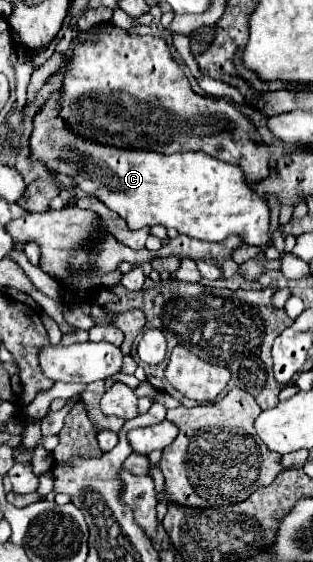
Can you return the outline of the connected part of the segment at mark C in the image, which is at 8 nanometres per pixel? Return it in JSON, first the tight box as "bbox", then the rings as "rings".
{"bbox":[30,91,270,245],"rings":[[[54,91],[34,117],[34,131],[30,135],[32,163],[72,177],[78,189],[98,197],[126,219],[130,229],[164,225],[202,241],[224,241],[228,235],[240,235],[248,245],[266,243],[270,209],[264,199],[252,193],[250,185],[244,185],[244,173],[236,165],[216,161],[206,153],[162,155],[100,145],[72,131],[60,117],[60,101],[62,93]]]}

